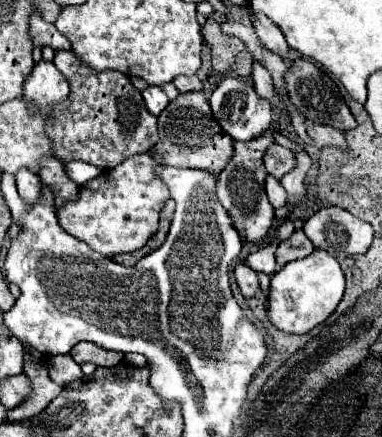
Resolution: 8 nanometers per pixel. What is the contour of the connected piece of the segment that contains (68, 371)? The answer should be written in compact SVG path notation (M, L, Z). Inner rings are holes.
M54 355L54 359L48 359L48 369L50 377L62 387L84 377L80 365L70 355Z

